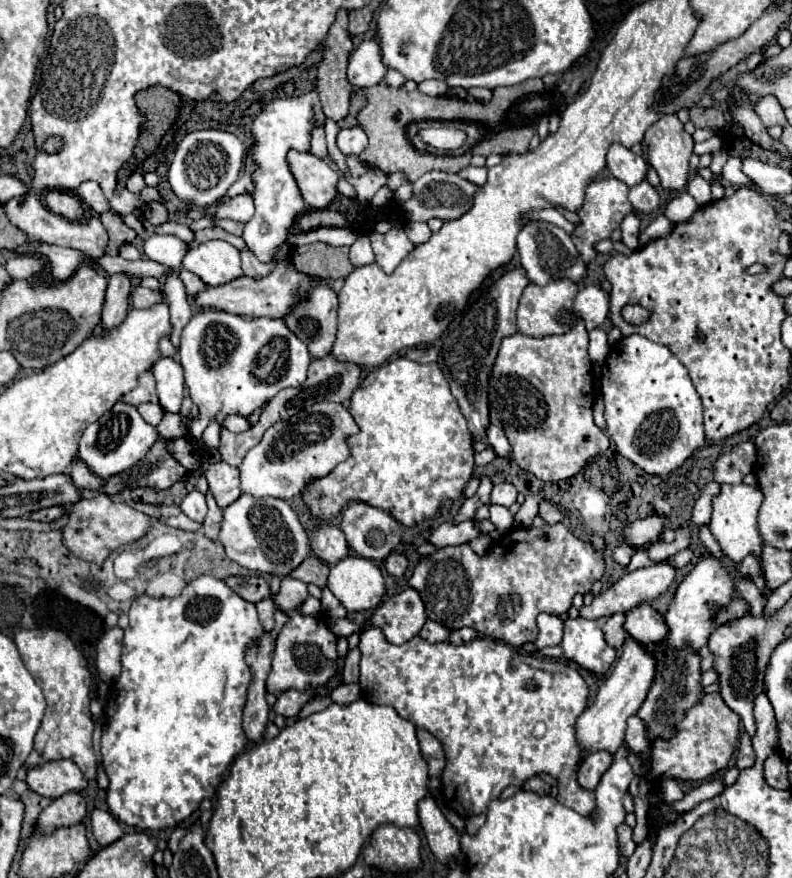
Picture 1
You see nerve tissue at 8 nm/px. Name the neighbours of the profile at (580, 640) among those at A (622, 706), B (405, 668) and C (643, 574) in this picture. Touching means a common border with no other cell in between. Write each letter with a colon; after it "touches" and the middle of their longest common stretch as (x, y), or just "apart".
A: touches (613, 664)
B: touches (549, 658)
C: touches (592, 619)

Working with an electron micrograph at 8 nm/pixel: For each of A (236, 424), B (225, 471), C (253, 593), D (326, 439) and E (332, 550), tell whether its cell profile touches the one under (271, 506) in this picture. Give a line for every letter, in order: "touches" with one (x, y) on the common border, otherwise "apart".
A: apart
B: touches (232, 501)
C: touches (261, 574)
D: touches (265, 497)
E: touches (309, 544)

